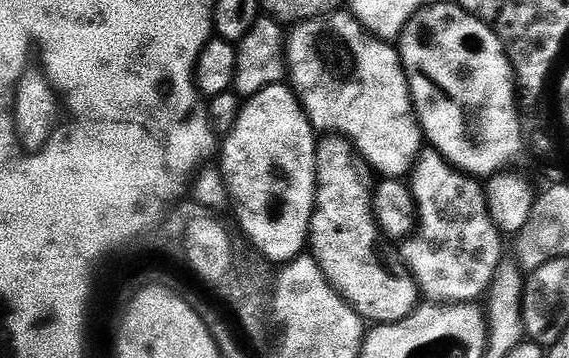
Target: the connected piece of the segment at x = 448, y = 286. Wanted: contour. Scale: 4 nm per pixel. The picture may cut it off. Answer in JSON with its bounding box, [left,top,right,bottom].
[401,149,504,304]

